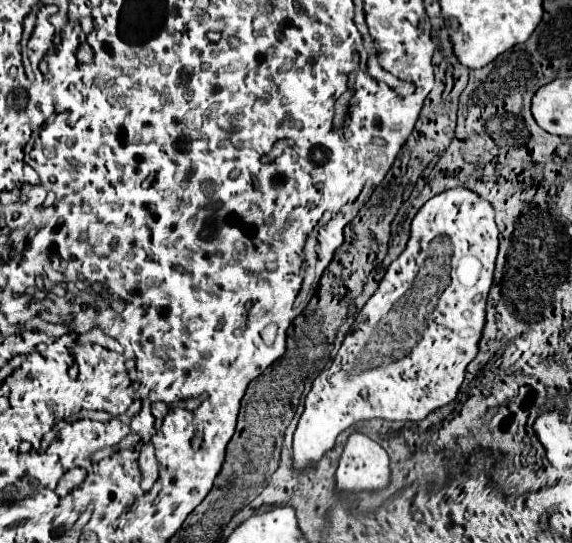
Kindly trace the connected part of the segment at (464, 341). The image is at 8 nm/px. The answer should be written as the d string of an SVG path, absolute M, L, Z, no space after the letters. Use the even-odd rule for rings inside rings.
M464 186L444 190L430 198L414 216L410 240L404 252L388 266L378 290L358 312L352 330L330 368L322 370L306 396L304 412L292 440L292 474L306 474L334 446L340 432L360 420L408 420L420 422L432 410L446 406L458 394L466 366L478 352L478 342L486 324L486 298L492 288L498 256L498 226L492 204ZM416 282L416 296L408 296Z

